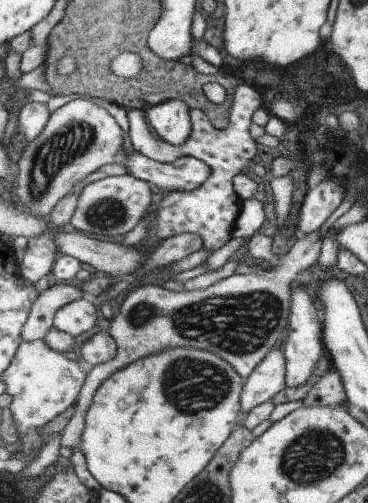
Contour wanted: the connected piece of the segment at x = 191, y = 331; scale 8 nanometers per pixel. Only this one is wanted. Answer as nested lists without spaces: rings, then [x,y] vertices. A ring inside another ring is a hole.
[[[260,234],[245,243],[252,257],[268,262],[270,267],[264,275],[236,273],[212,287],[182,290],[179,293],[156,287],[148,281],[139,283],[124,299],[108,331],[118,344],[118,353],[109,362],[90,368],[91,374],[76,411],[61,433],[60,445],[70,450],[80,448],[86,418],[92,409],[95,395],[109,377],[161,351],[187,347],[212,352],[227,361],[243,379],[249,378],[274,349],[280,347],[281,339],[286,337],[292,313],[292,293],[295,291],[293,283],[299,278],[299,273],[307,271],[319,259],[322,241],[316,234],[302,235],[284,255],[272,253],[271,243],[271,237]]]

